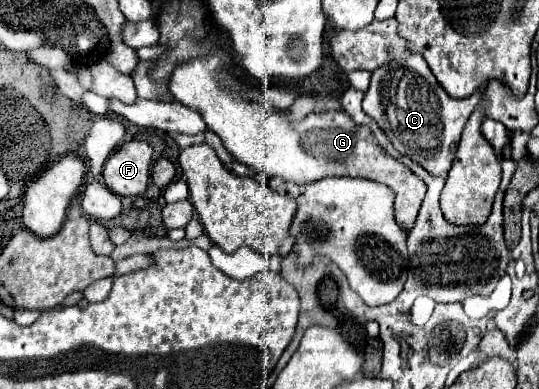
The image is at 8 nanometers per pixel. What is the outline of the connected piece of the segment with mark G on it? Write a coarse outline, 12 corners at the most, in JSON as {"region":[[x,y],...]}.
{"region":[[228,49],[178,63],[168,89],[232,157],[306,187],[362,177],[414,225],[426,185],[344,111],[294,121],[252,101]]}

